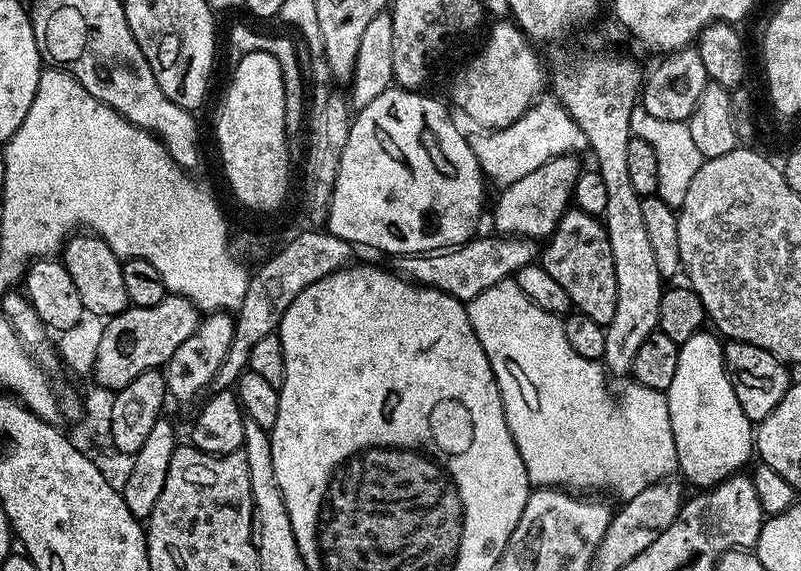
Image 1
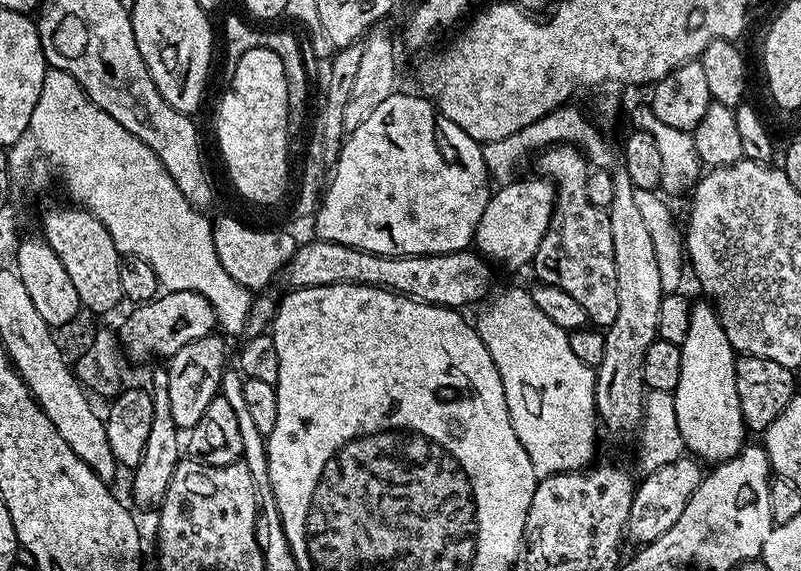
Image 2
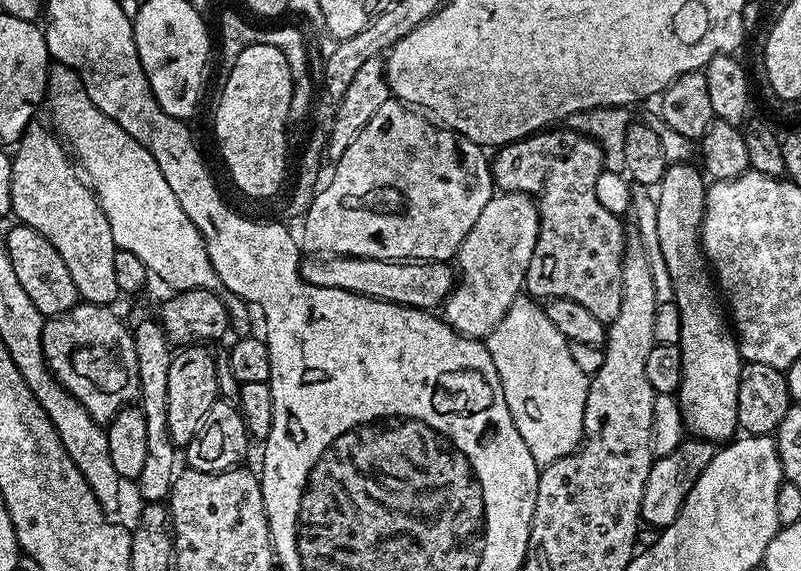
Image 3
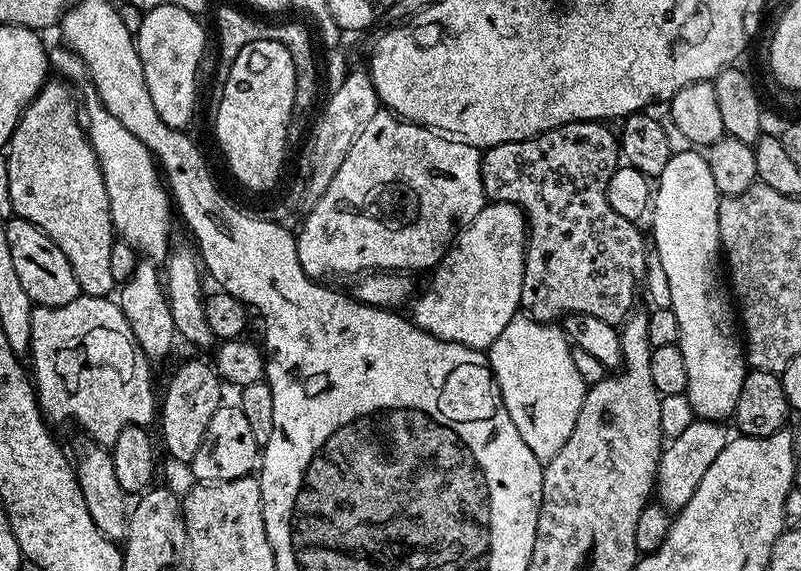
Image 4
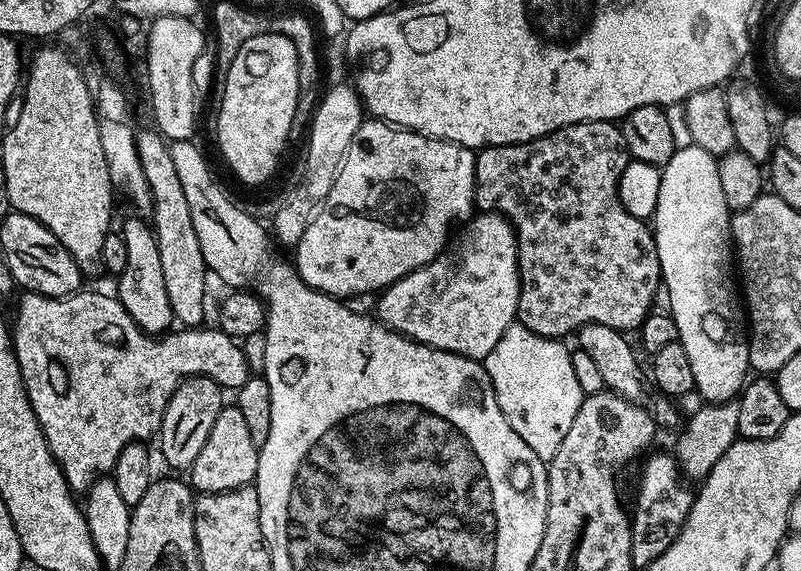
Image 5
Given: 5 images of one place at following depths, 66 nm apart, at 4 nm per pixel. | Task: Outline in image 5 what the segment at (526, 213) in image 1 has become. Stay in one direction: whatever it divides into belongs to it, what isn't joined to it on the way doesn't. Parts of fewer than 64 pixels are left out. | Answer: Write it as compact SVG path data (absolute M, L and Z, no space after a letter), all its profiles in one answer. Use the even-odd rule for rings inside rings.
M480 212L463 225L464 233L447 250L424 264L418 270L395 280L379 293L375 319L387 328L393 328L411 340L428 344L431 348L446 350L468 356L471 360L483 361L484 357L498 346L498 338L516 320L516 307L520 293L520 271L516 257L516 231L511 220L496 212Z

